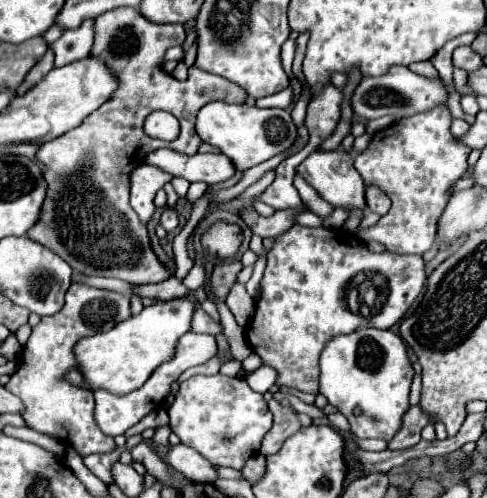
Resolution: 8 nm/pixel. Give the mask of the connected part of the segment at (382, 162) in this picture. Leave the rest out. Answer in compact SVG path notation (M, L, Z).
M446 107L400 119L378 131L368 149L356 155L354 167L364 183L380 187L392 199L390 211L382 215L376 225L356 233L364 243L378 241L398 255L424 255L432 247L436 239L436 219L440 217L444 203L450 199L454 181L458 181L468 169L466 159L470 147L456 143L450 133L450 123L452 117Z

